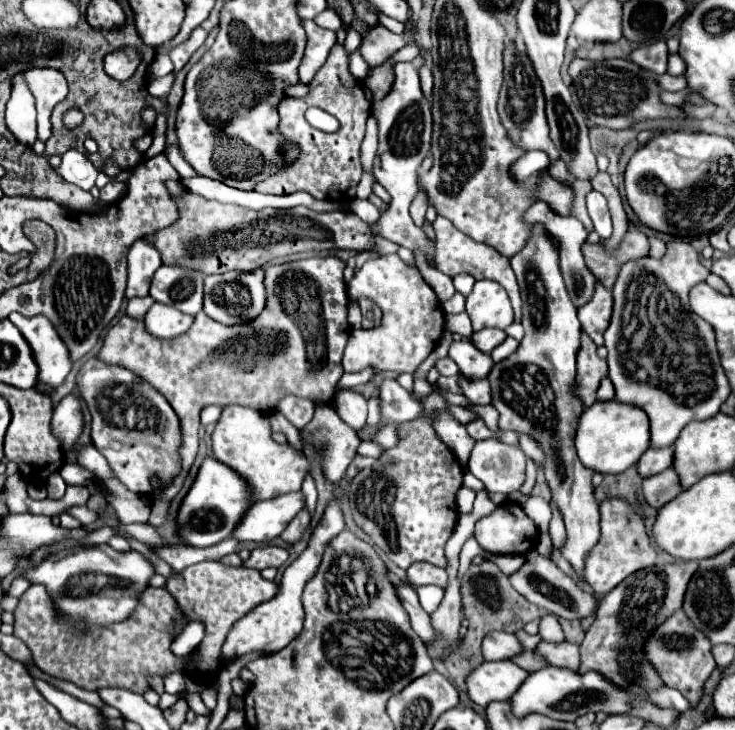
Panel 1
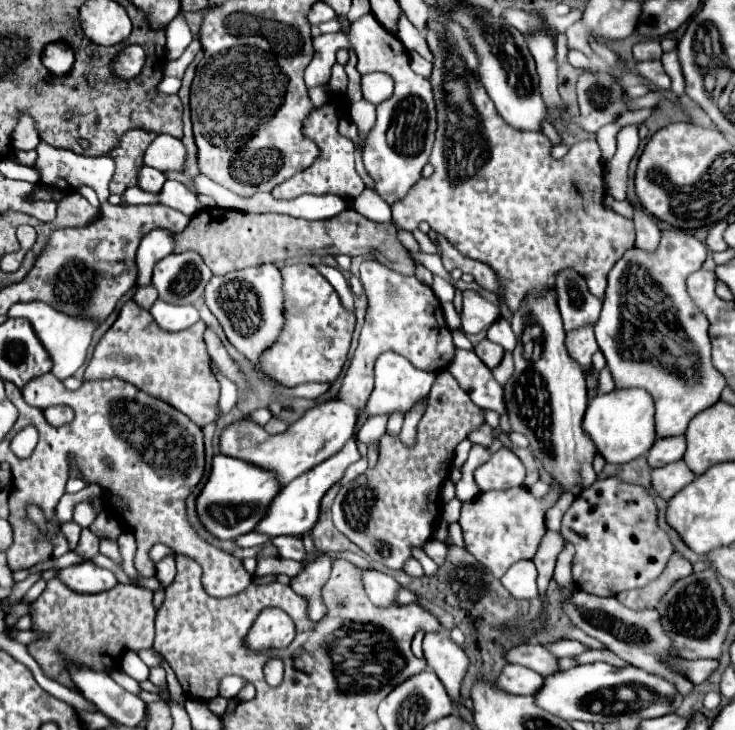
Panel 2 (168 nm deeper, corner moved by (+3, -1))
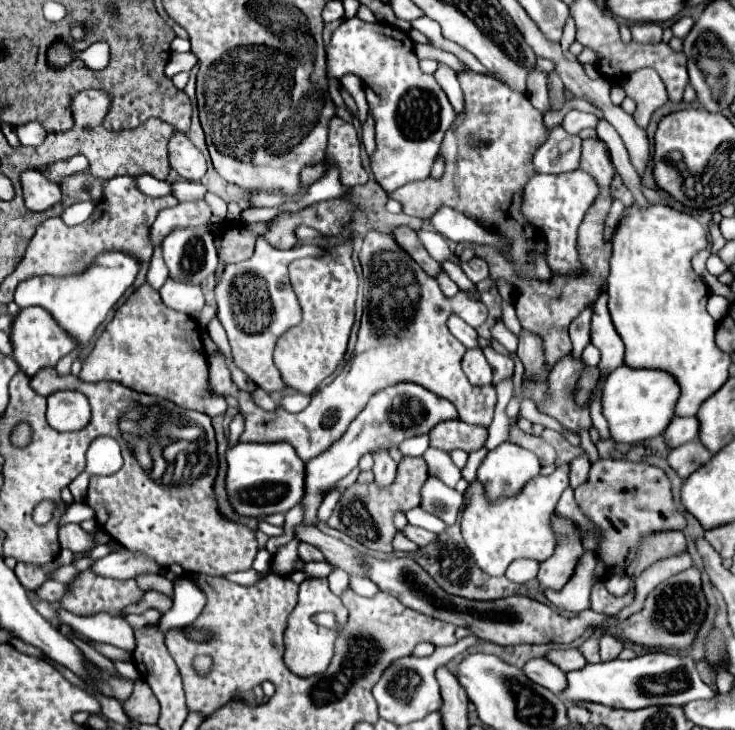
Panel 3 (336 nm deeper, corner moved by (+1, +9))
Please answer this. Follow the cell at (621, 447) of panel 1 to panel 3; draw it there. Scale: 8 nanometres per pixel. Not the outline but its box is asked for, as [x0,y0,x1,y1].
[602,366,678,444]

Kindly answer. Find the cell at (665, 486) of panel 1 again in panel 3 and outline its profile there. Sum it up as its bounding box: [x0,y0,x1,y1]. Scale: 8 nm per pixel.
[668,440,712,480]

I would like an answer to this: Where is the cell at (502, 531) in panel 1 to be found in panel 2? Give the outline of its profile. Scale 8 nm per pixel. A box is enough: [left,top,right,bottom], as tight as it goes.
[460,484,562,578]

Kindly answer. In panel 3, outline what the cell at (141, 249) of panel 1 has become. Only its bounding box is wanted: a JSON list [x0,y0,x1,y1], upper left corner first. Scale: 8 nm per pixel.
[150,200,212,246]

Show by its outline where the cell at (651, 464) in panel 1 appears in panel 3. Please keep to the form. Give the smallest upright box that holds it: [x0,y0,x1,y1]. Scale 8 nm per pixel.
[664,416,698,448]

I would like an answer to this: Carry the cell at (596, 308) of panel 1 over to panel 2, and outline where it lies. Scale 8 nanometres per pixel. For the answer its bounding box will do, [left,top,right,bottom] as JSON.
[566,326,598,374]

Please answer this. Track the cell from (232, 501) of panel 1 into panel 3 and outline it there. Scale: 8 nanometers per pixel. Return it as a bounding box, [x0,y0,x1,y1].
[226,442,304,518]

